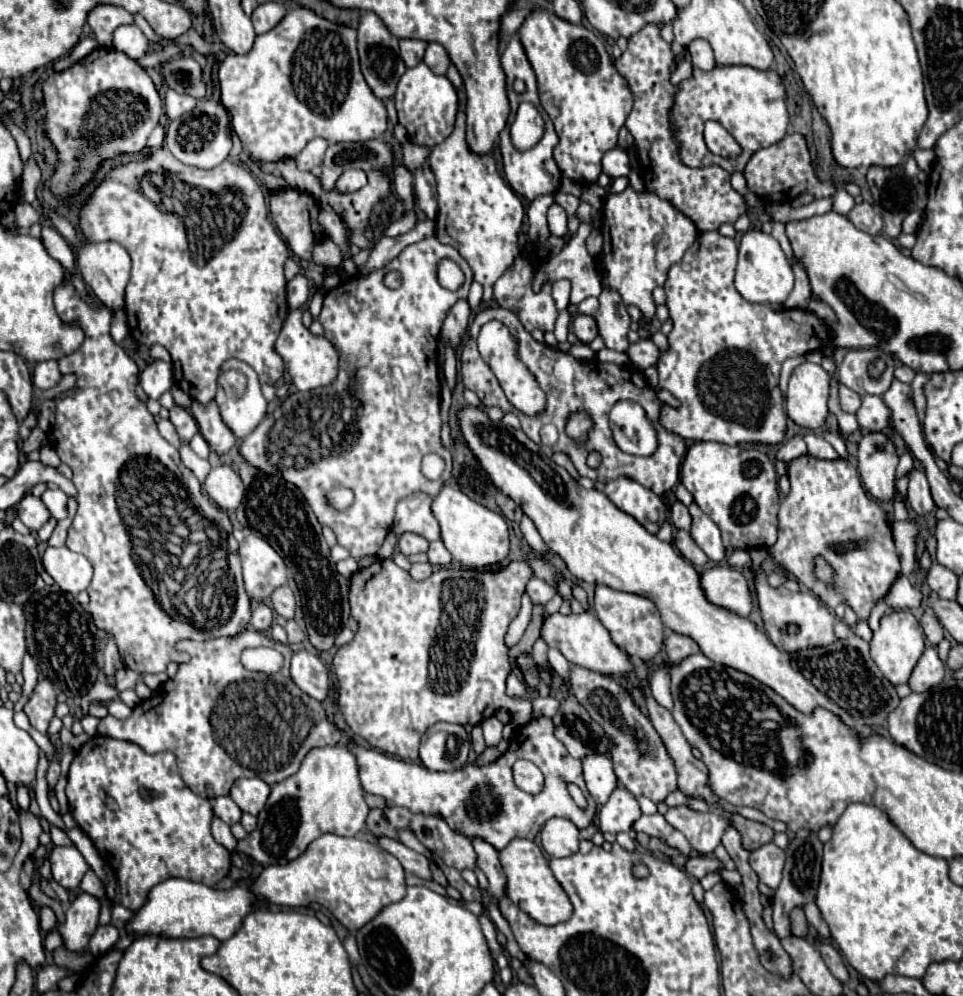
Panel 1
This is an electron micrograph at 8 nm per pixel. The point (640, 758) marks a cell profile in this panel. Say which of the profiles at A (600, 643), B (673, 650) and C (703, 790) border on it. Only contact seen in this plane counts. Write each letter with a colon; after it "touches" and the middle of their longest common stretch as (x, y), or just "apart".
A: touches (591, 669)
B: apart
C: touches (664, 744)

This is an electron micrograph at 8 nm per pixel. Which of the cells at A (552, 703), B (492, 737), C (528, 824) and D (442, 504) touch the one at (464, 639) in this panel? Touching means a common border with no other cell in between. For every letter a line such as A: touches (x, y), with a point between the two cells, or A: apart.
A: touches (531, 708)
B: touches (486, 718)
C: touches (389, 754)
D: touches (473, 569)

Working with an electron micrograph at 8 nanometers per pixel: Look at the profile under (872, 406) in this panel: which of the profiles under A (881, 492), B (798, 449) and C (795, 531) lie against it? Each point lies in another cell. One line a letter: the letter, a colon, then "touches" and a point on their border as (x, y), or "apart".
A: touches (874, 431)
B: apart
C: apart

